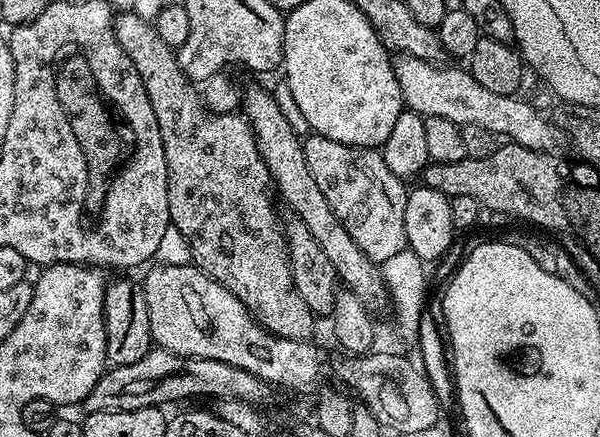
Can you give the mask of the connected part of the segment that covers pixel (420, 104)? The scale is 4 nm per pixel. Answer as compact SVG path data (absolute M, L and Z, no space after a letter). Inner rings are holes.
M401 54L393 61L392 67L407 109L425 118L446 116L446 120L461 128L478 124L494 135L505 134L509 143L531 150L556 152L560 145L565 145L566 135L555 121L549 115L547 118L542 111L535 110L530 103L523 102L520 96L490 92L490 88L482 88L467 69L440 65L409 54Z

